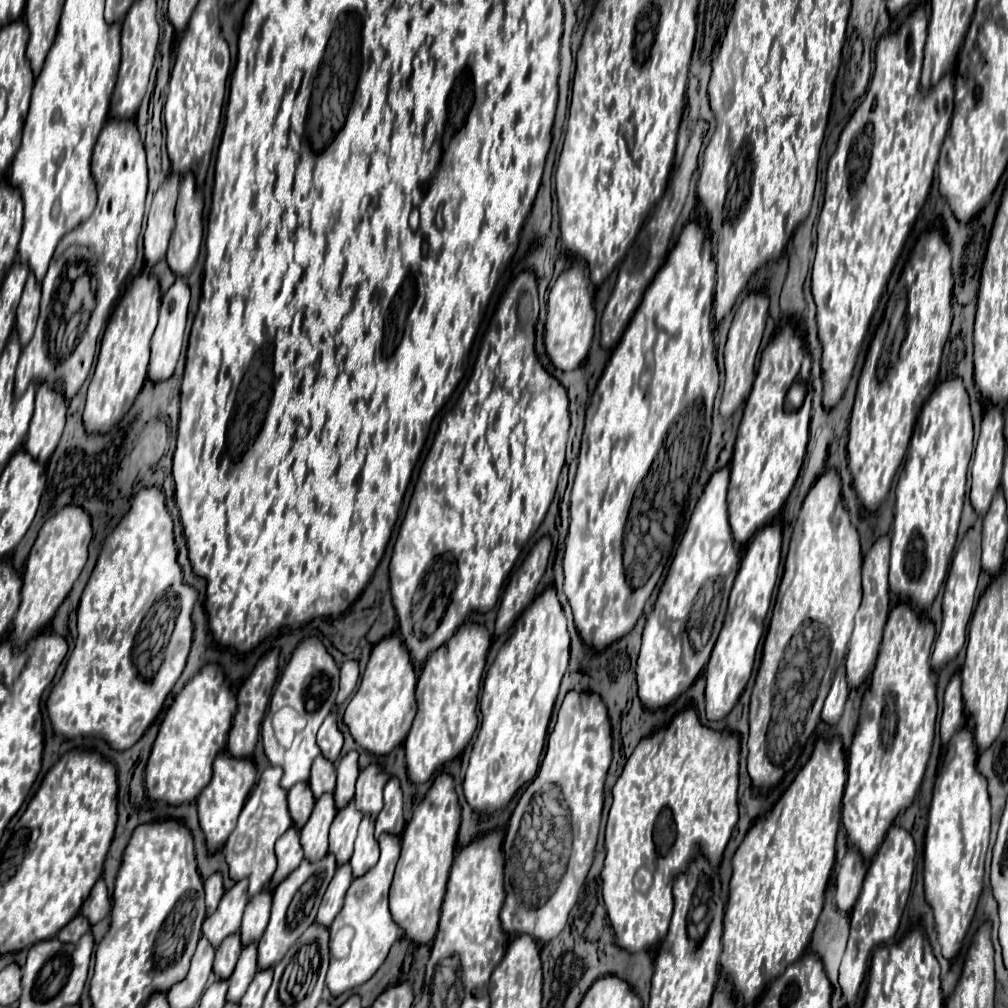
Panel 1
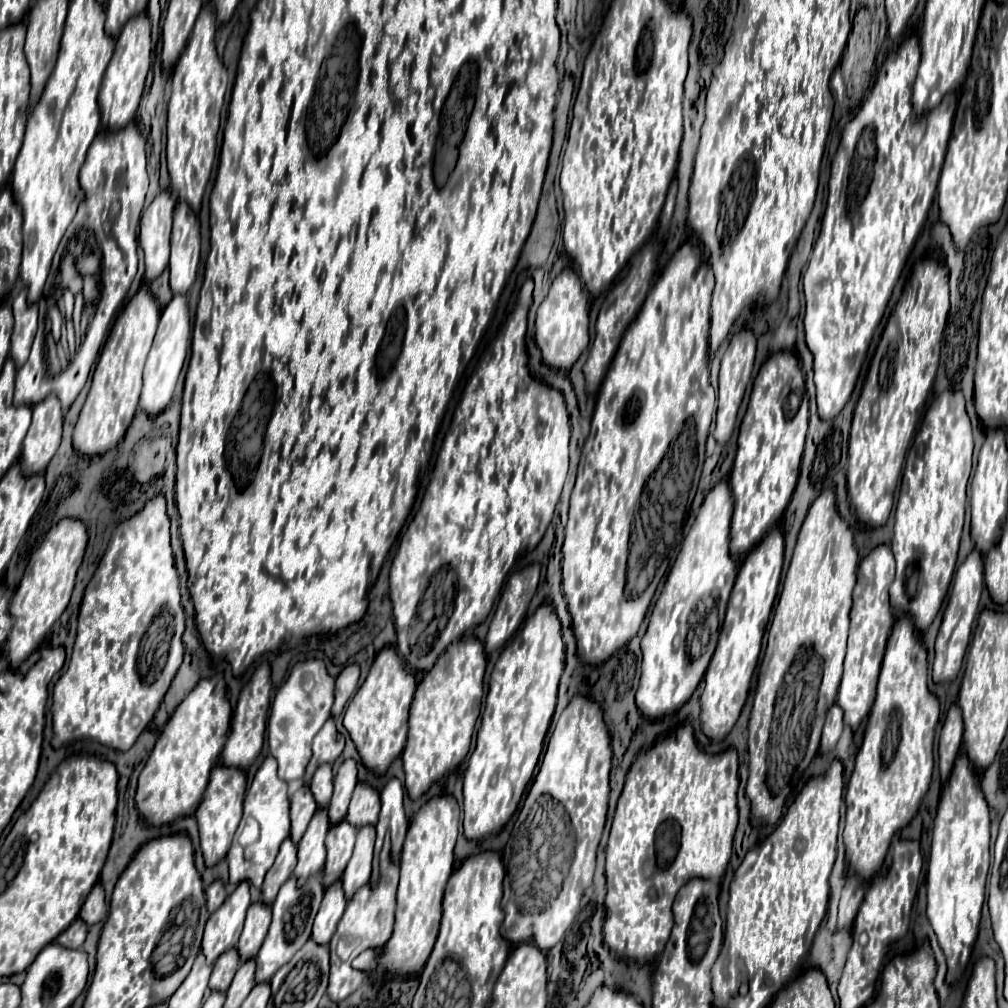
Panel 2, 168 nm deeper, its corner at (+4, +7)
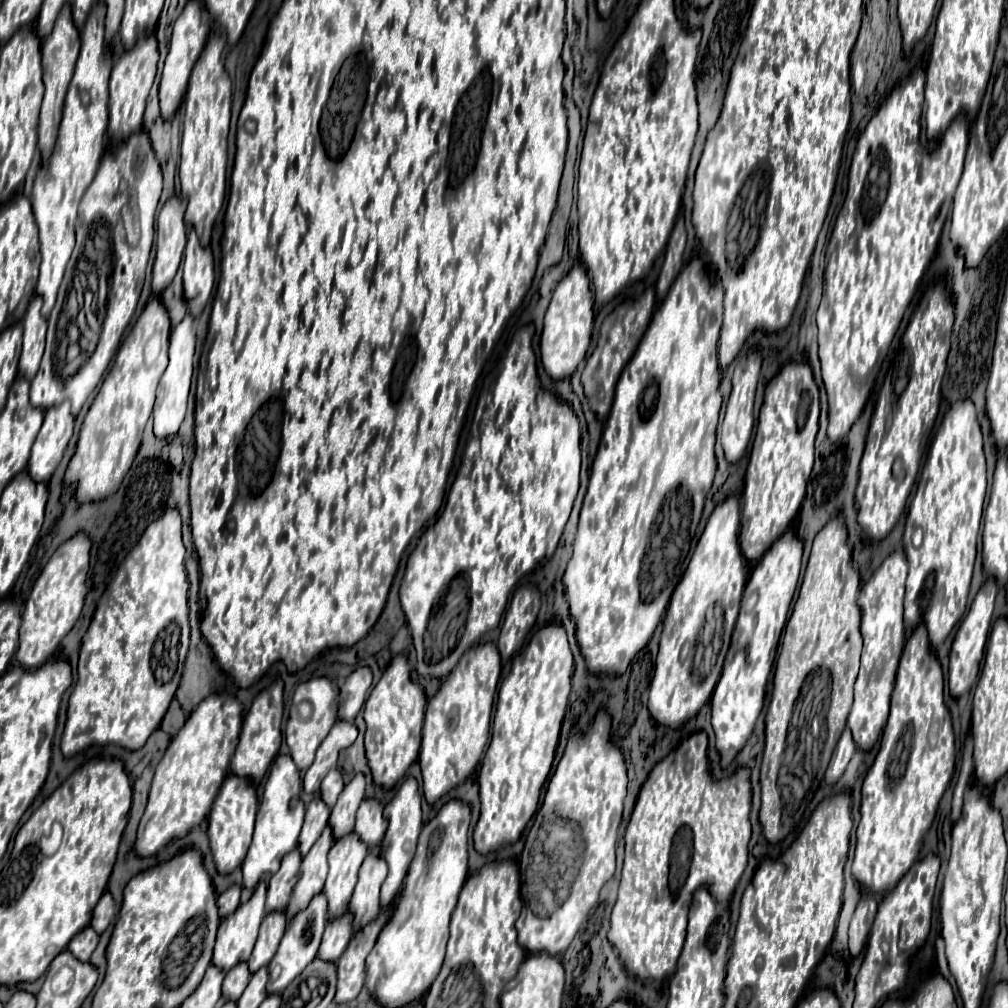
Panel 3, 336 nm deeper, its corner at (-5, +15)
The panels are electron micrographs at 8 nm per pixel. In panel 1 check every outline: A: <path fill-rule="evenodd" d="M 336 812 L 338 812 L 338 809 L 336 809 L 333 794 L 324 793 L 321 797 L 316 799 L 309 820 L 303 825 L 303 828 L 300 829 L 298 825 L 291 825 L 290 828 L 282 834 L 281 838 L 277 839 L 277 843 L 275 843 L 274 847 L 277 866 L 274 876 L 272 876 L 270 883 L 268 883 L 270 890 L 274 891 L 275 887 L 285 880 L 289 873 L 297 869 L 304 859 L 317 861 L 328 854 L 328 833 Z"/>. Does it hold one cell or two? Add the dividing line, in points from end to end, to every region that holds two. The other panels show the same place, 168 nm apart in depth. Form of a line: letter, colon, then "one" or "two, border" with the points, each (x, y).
A: two, border (300, 829), (299, 842), (304, 858)

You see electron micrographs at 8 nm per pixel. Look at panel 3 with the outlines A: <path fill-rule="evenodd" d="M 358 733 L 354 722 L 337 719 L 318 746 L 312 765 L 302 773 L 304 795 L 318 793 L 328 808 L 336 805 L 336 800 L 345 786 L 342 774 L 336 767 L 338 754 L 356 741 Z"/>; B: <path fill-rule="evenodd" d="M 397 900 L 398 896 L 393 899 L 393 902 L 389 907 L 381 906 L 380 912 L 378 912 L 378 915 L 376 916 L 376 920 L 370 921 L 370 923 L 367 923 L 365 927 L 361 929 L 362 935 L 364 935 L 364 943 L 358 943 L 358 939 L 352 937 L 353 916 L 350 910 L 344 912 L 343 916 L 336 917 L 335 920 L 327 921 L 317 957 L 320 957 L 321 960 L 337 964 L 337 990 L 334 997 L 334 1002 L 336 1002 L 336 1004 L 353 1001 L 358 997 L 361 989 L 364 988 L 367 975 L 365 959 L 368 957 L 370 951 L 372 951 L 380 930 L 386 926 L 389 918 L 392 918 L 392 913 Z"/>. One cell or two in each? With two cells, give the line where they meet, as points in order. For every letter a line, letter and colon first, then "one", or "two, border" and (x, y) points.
A: two, border (335, 767), (322, 778), (318, 792)
B: two, border (351, 936), (344, 950), (336, 963)

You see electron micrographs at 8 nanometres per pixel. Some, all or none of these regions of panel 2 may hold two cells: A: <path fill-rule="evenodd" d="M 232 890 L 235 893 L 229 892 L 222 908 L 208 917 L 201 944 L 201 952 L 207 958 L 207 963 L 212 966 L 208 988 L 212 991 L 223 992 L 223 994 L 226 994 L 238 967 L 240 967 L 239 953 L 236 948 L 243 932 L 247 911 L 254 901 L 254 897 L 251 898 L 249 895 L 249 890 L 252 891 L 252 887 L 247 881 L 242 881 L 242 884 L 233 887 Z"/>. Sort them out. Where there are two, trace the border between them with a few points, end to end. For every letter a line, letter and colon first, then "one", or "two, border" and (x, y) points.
A: two, border (235, 948), (226, 950), (212, 966)

